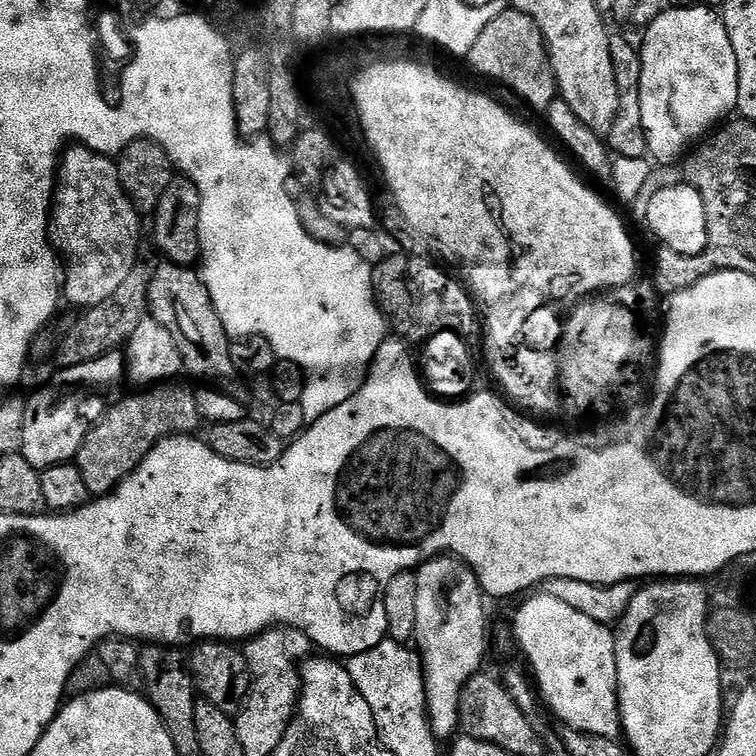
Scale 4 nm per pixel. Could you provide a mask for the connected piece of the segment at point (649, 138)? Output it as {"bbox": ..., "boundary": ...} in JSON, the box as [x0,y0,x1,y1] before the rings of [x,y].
{"bbox":[638,7,738,166],"boundary":[[[669,7],[667,12],[654,18],[654,22],[647,25],[643,32],[644,45],[641,43],[638,48],[642,62],[640,101],[648,156],[657,165],[672,166],[689,151],[688,144],[695,145],[701,138],[707,137],[717,125],[737,111],[738,58],[721,13],[710,8]]]}

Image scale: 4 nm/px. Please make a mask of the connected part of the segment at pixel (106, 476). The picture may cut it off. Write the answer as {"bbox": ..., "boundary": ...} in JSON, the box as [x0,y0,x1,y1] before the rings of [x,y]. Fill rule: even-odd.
{"bbox":[74,382,201,497],"boundary":[[[161,382],[147,390],[137,391],[140,392],[137,396],[125,395],[109,407],[98,423],[92,425],[74,463],[82,470],[82,479],[93,497],[107,496],[112,489],[118,487],[131,472],[135,472],[142,458],[146,458],[146,454],[150,454],[152,447],[160,440],[166,439],[167,436],[186,436],[195,433],[196,427],[201,427],[195,391],[184,384],[176,383],[180,382]]]}

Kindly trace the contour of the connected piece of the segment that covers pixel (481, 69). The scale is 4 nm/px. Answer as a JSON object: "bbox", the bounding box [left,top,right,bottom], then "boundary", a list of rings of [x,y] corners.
{"bbox":[467,10,558,114],"boundary":[[[505,10],[486,30],[482,30],[482,35],[478,37],[478,42],[468,52],[467,63],[472,63],[472,68],[480,76],[485,76],[488,80],[497,80],[500,84],[505,84],[516,96],[521,96],[532,108],[537,108],[540,114],[547,113],[549,106],[558,99],[558,89],[556,87],[556,76],[548,62],[548,49],[544,43],[538,26],[526,14],[515,10]]]}

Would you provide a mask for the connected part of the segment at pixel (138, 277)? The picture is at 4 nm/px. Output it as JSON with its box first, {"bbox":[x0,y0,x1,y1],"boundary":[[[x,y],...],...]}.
{"bbox":[56,266,153,369],"boundary":[[[137,266],[126,274],[126,282],[106,298],[106,302],[98,302],[98,306],[81,311],[80,316],[72,324],[72,329],[64,336],[60,349],[56,352],[57,369],[82,366],[86,362],[94,362],[94,358],[102,358],[107,352],[115,352],[127,345],[128,339],[138,330],[138,322],[149,315],[148,287],[153,269]]]}

